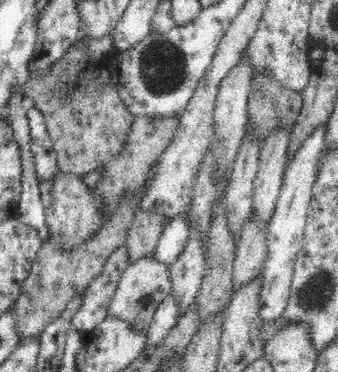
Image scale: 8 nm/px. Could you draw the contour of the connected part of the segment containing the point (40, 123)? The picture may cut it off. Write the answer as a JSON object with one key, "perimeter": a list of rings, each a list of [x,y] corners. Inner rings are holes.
{"perimeter":[[[26,100],[25,108],[30,123],[30,148],[34,154],[38,181],[39,183],[54,181],[60,169],[57,164],[58,155],[50,140],[45,118],[31,100]]]}

